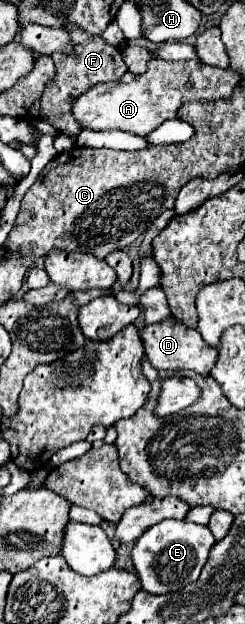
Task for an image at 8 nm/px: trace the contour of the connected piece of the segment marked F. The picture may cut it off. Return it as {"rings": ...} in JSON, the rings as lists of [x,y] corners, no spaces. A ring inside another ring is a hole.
{"rings":[[[65,26],[65,30],[71,36],[73,52],[67,56],[65,54],[53,56],[55,76],[53,76],[53,82],[49,82],[49,88],[45,88],[45,92],[41,96],[39,118],[47,120],[57,132],[77,136],[83,128],[79,126],[79,122],[71,114],[71,102],[75,102],[77,96],[85,94],[87,90],[91,90],[99,82],[113,82],[113,80],[123,78],[123,74],[127,72],[127,66],[121,58],[121,50],[115,46],[109,46],[103,38],[85,34],[85,30],[81,30],[79,26]]]}

